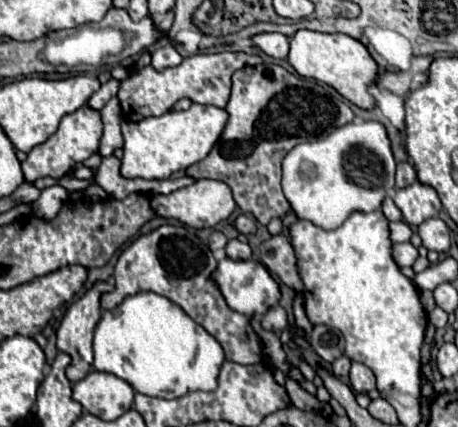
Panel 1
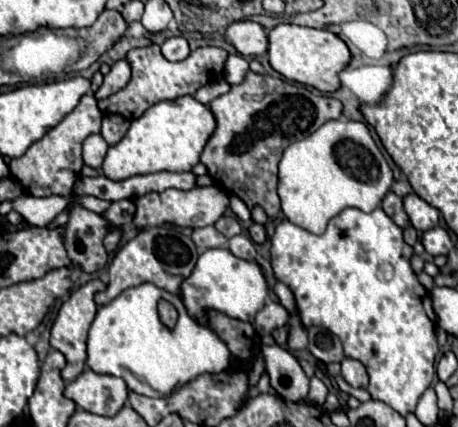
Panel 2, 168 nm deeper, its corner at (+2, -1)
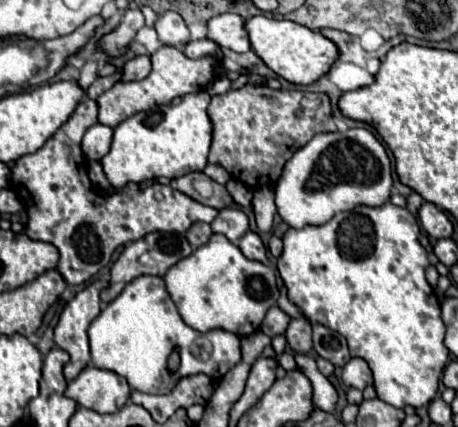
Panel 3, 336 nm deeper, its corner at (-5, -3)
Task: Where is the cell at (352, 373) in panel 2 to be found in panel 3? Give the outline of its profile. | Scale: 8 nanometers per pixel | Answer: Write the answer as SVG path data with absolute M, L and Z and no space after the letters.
M351 358L345 366L343 366L343 382L347 386L353 386L353 388L359 388L363 390L365 386L373 384L373 376L371 376L371 370L367 366L367 362L363 358Z

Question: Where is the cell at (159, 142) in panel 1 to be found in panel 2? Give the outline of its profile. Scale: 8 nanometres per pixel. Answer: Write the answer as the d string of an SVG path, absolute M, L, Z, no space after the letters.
M182 96L174 102L158 102L148 108L140 118L132 120L130 130L126 136L112 148L102 164L104 176L112 180L124 180L138 174L152 174L152 172L190 172L200 158L208 138L216 130L216 118L212 110L192 96Z

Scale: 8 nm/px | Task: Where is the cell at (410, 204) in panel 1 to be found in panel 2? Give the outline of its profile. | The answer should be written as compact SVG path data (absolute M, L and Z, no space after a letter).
M418 194L404 196L404 212L408 214L412 226L418 232L424 232L424 230L438 226L440 212L434 206L430 206L426 200L422 200Z

